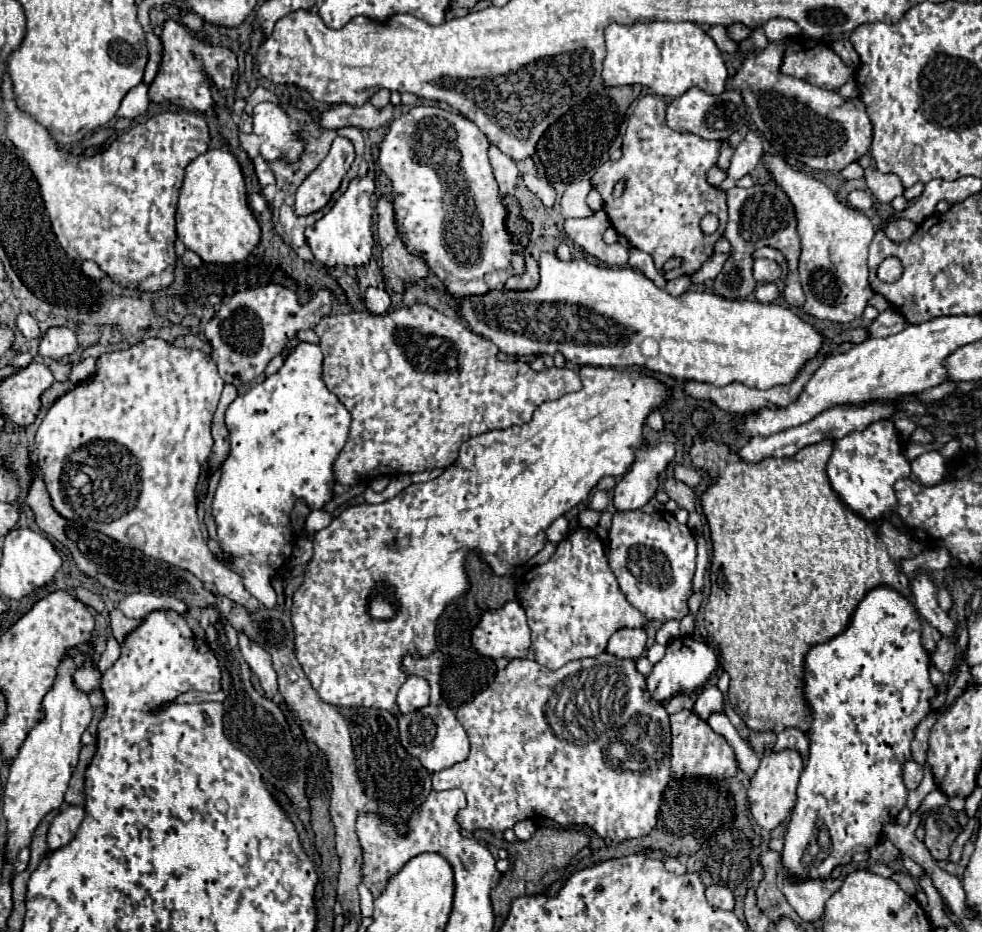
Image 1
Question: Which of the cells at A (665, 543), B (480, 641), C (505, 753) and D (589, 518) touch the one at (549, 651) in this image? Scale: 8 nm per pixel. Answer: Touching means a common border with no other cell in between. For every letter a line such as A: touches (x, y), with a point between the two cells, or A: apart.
A: touches (622, 590)
B: touches (527, 623)
C: touches (567, 662)
D: touches (588, 528)

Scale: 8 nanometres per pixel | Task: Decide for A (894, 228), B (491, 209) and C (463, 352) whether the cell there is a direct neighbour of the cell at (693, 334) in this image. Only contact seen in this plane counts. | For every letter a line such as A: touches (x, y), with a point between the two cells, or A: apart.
A: apart
B: touches (481, 295)
C: touches (480, 335)

